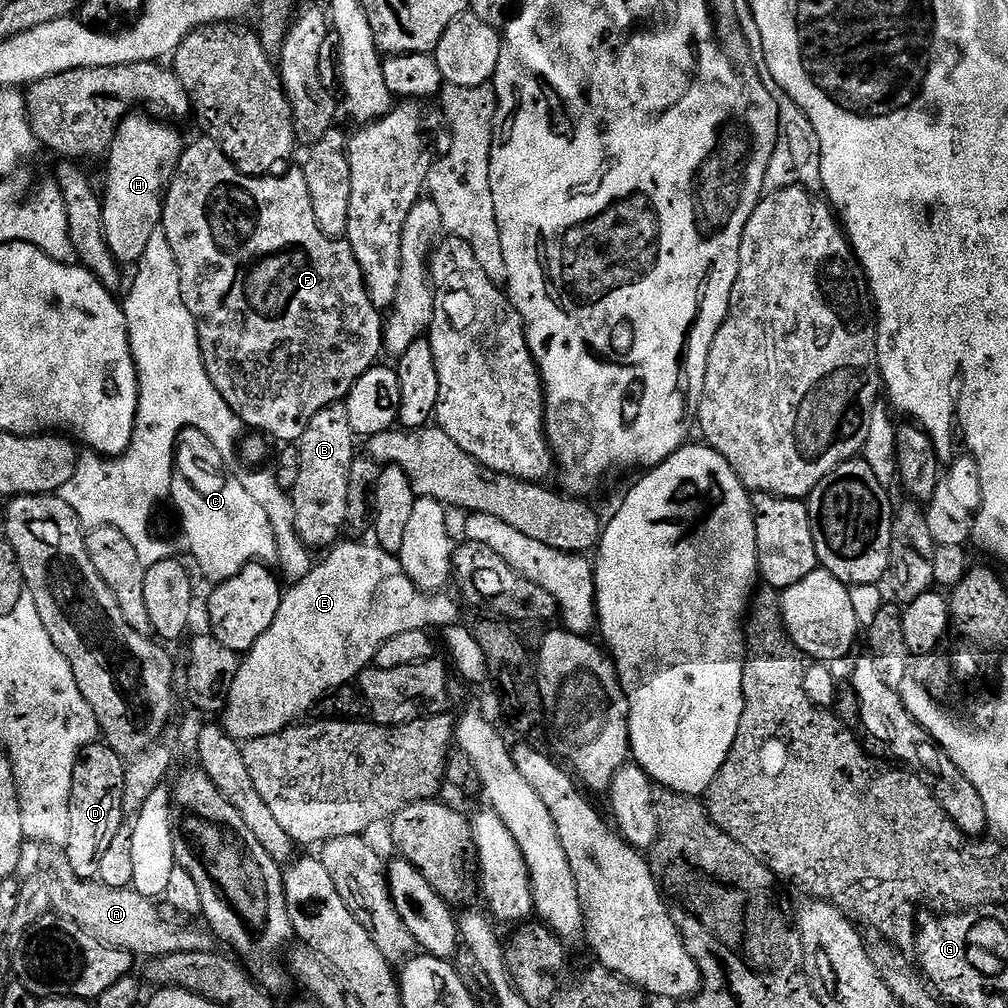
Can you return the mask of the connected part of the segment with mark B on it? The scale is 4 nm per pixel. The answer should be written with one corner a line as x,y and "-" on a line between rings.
344,402
318,410
318,414
310,418
310,426
306,426
306,434
302,434
298,442
301,469
290,495
297,532
308,549
331,549
345,531
346,490
350,486
350,466
358,455
356,443
358,440
350,426
348,405

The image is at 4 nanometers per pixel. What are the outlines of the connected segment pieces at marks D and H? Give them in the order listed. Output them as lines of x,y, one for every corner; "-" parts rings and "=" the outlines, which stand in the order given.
88,744
80,752
72,775
72,797
70,798
70,835
66,837
63,852
70,862
74,874
82,880
97,879
102,870
102,858
114,834
125,827
123,810
123,782
125,761
108,744
=
147,114
127,116
116,131
112,145
108,148
106,163
108,163
108,185
102,188
102,203
104,206
104,233
110,246
110,254
120,265
139,265
146,254
146,246
150,246
150,237
161,231
164,219
164,197
176,173
180,155
184,153
186,140
175,132
173,125
161,122

